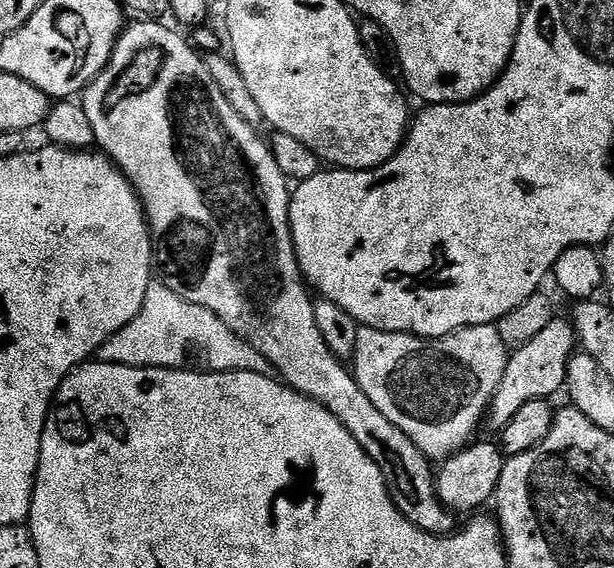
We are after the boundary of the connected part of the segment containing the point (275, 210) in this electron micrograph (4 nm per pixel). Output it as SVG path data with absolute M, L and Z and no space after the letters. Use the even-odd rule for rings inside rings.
M141 18L136 22L138 24L130 23L121 33L107 66L85 87L83 103L87 110L87 118L91 121L91 130L95 130L96 147L108 156L117 165L117 169L133 183L133 188L137 191L138 198L141 199L141 205L145 208L145 219L149 222L149 235L153 237L153 263L160 283L165 284L171 290L175 290L175 294L179 294L179 298L214 312L231 331L249 343L268 362L270 369L288 387L294 388L295 391L303 393L304 396L315 402L319 402L324 408L329 408L331 414L335 414L335 418L339 418L339 422L343 422L343 426L347 426L347 430L353 435L355 442L359 442L359 446L363 446L363 450L373 459L375 466L379 466L379 470L389 487L391 498L403 514L403 518L407 518L407 522L419 526L419 530L423 530L427 534L450 535L458 527L458 517L446 508L445 503L439 498L435 472L431 467L429 457L421 453L419 446L415 446L415 442L411 442L411 438L407 438L407 434L403 434L403 430L399 430L399 426L395 426L395 422L387 422L387 418L383 418L383 414L379 414L379 410L375 410L375 402L371 402L371 398L367 398L367 394L363 394L363 390L357 385L357 379L353 376L352 371L327 348L327 343L323 342L323 337L315 322L315 310L313 309L315 300L307 287L305 277L301 274L301 267L297 261L295 246L293 245L293 235L289 225L291 184L285 179L283 170L279 170L273 152L269 149L269 145L263 136L261 140L260 135L262 133L258 129L252 128L247 122L243 122L243 118L239 118L239 114L235 114L231 102L227 102L227 98L223 98L223 93L219 91L219 86L215 86L215 78L211 78L202 53L185 36L181 37L180 31L177 31L178 33L172 32L165 25L165 22L158 22L153 18Z

